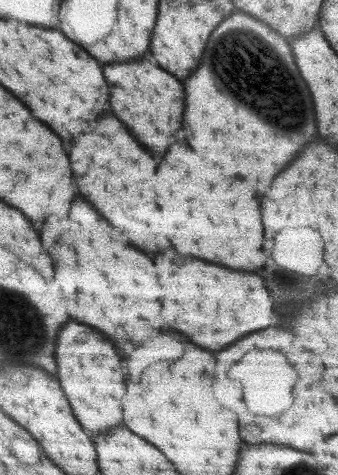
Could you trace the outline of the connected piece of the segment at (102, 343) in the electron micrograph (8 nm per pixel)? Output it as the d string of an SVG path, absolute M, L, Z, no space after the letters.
M69 322L57 338L57 380L77 422L91 434L101 434L121 424L121 396L125 382L115 348L93 328Z

